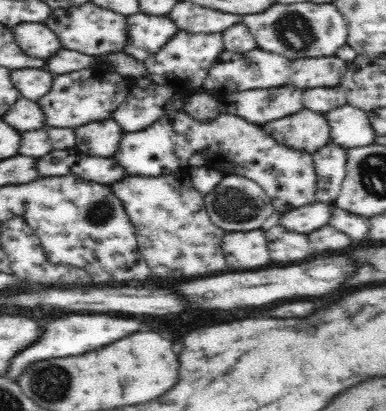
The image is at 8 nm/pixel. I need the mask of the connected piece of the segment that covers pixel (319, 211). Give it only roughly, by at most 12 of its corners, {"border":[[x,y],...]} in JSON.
{"border":[[327,203],[282,214],[289,231],[311,233],[331,219]]}

